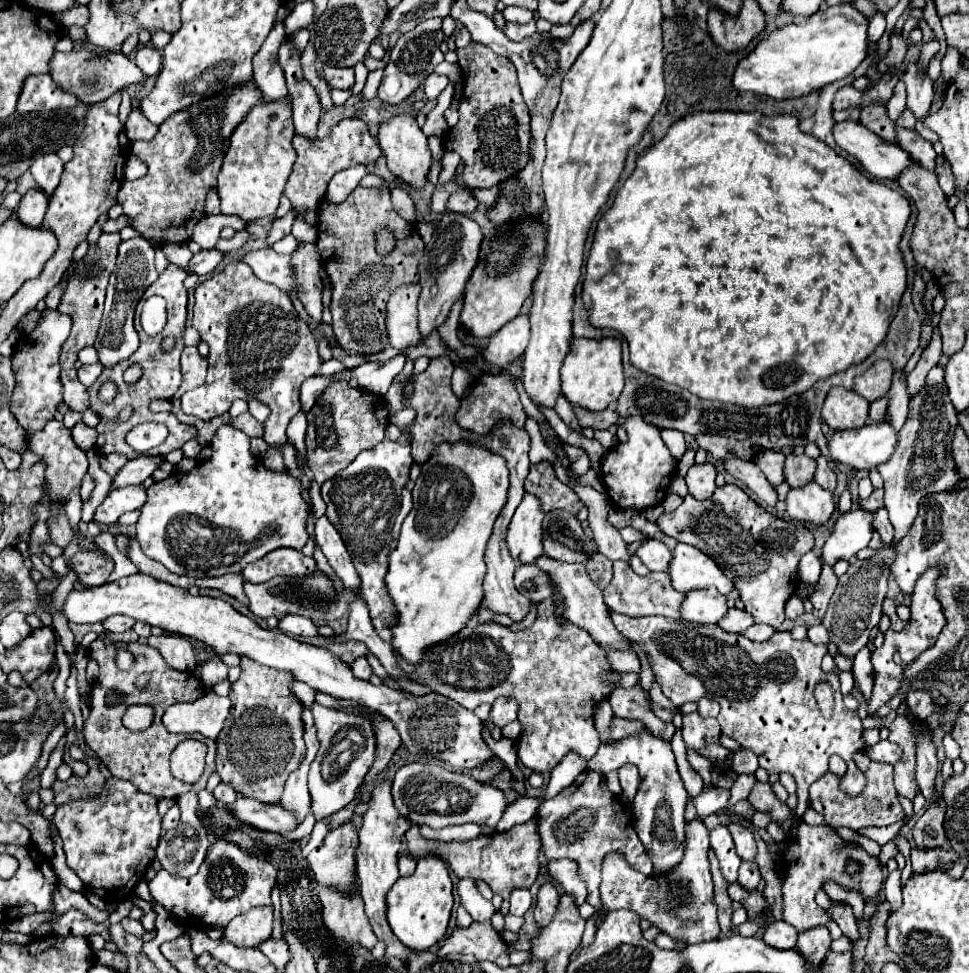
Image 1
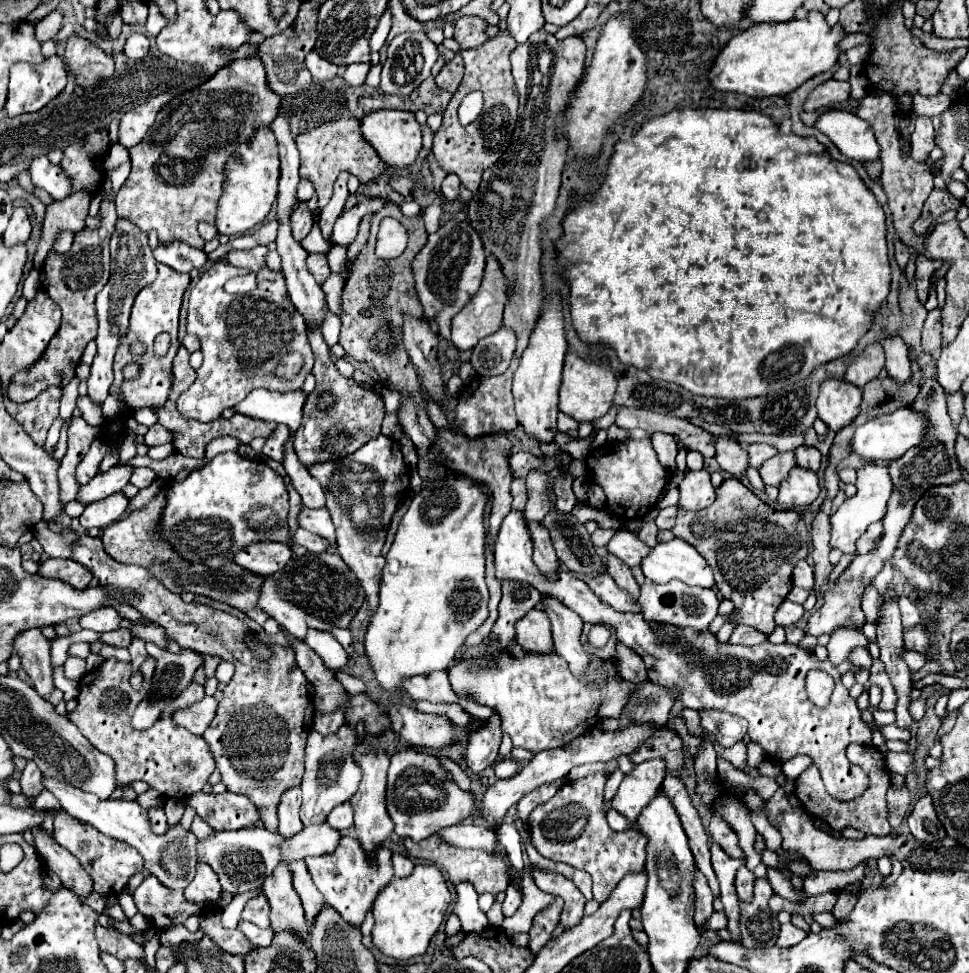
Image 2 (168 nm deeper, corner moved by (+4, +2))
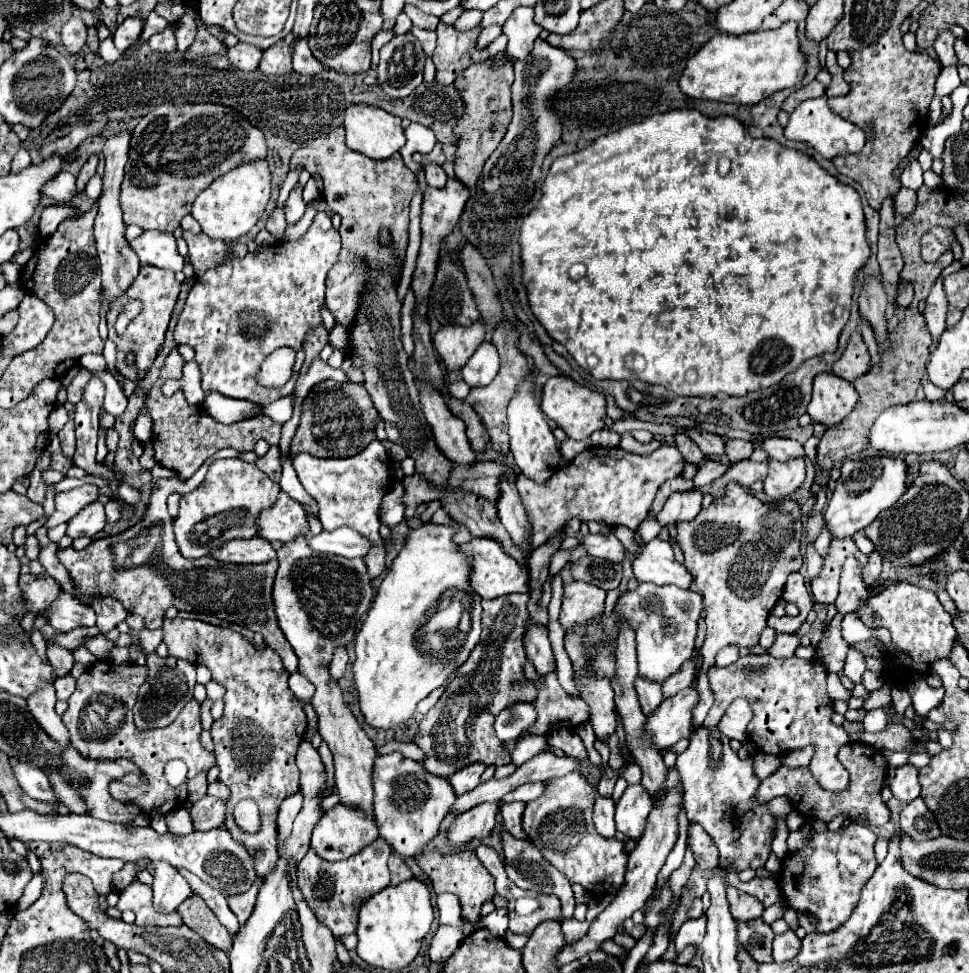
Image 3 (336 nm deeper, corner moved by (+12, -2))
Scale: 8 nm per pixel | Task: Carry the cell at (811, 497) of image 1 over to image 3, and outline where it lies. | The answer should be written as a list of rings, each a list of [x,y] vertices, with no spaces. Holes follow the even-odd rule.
[[[770,460],[770,470],[764,480],[764,492],[774,502],[790,498],[802,486],[804,478],[806,478],[804,460],[790,460],[790,462]]]

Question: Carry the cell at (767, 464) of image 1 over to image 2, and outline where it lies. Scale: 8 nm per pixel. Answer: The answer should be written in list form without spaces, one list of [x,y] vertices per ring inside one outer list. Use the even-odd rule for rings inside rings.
[[[750,444],[748,446],[748,460],[750,460],[750,466],[754,468],[760,468],[760,464],[768,458],[772,458],[778,450],[770,444]]]

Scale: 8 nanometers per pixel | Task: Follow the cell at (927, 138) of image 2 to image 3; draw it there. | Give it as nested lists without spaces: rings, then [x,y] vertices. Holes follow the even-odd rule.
[[[916,158],[906,164],[900,180],[902,180],[902,186],[904,186],[904,188],[918,190],[918,188],[922,186],[922,168],[920,168],[920,164],[918,164]]]

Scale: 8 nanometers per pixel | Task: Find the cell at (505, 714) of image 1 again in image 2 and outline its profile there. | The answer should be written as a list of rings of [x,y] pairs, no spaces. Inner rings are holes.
[[[492,716],[484,728],[480,728],[478,732],[474,732],[470,736],[470,742],[468,742],[468,748],[464,754],[464,762],[474,774],[486,770],[488,766],[492,766],[496,762],[500,738],[502,738],[500,716]]]

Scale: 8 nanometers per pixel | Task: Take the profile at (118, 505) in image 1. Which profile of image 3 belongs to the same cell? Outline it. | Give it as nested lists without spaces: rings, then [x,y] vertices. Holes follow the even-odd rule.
[[[92,502],[86,508],[82,508],[70,522],[68,522],[68,536],[70,538],[80,538],[80,536],[90,536],[94,538],[102,528],[106,526],[106,514],[104,514],[104,504]]]

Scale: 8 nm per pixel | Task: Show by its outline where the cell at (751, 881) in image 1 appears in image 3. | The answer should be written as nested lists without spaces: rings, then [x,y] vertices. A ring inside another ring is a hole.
[[[734,886],[726,888],[728,894],[728,902],[730,902],[730,912],[736,920],[752,920],[752,918],[760,918],[764,912],[764,904],[744,892],[740,892]]]

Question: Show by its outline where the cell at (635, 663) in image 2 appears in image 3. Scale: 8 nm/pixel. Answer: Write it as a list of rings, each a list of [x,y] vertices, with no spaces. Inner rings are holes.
[[[636,676],[636,694],[638,694],[644,714],[650,714],[662,702],[660,684],[652,684],[652,680],[640,680],[638,676]]]

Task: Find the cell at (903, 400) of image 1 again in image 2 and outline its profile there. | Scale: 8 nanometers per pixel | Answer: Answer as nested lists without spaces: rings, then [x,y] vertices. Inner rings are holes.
[[[886,336],[880,340],[884,352],[886,352],[886,370],[890,378],[896,378],[898,382],[908,380],[910,372],[910,360],[908,360],[908,348],[900,336]]]

